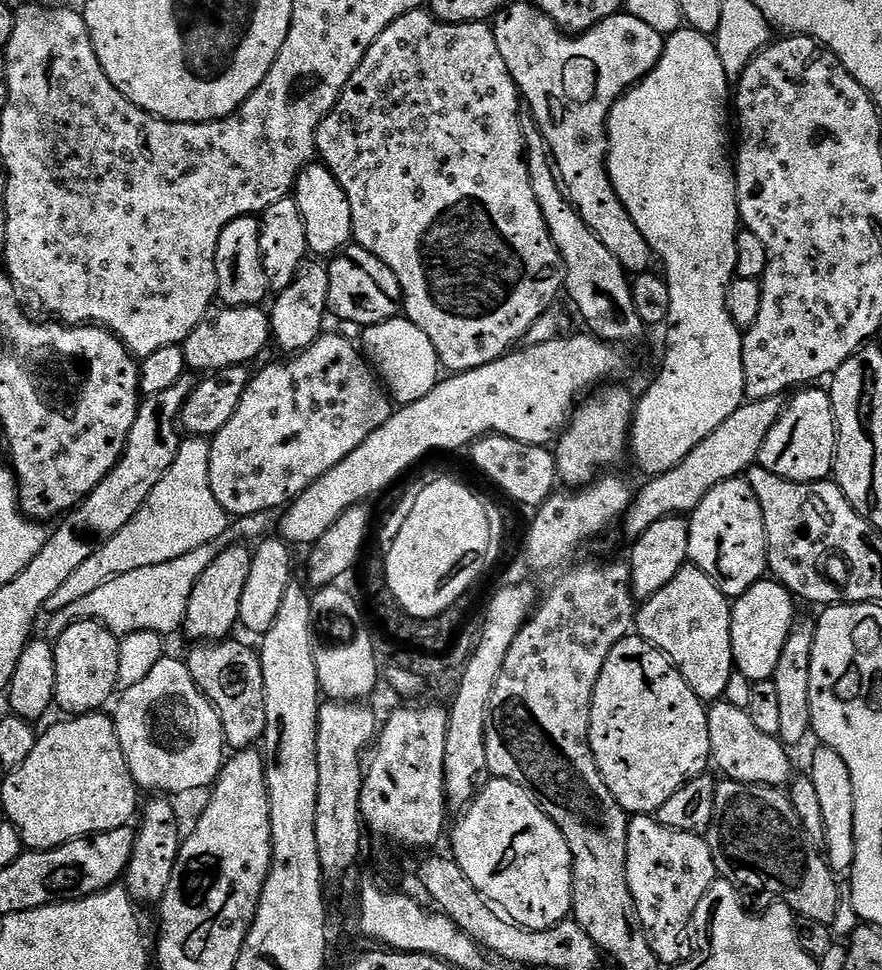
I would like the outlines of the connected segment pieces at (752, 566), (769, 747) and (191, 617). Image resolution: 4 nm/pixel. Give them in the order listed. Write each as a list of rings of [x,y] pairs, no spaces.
[[[747,478],[718,482],[718,486],[714,486],[714,490],[710,490],[690,513],[688,533],[689,561],[714,581],[722,595],[741,596],[750,590],[750,586],[765,579],[768,572],[766,526],[758,494],[754,494]]]
[[[727,702],[713,703],[708,708],[708,725],[711,763],[715,767],[717,764],[727,779],[743,784],[765,784],[768,788],[780,788],[793,779],[792,760],[784,753],[787,752],[785,745],[777,737],[756,729],[745,709],[730,706]]]
[[[234,544],[222,550],[210,566],[206,566],[206,574],[198,578],[194,590],[188,599],[188,609],[184,619],[183,635],[188,635],[192,642],[219,642],[233,635],[232,627],[237,627],[240,618],[242,590],[246,586],[246,578],[250,578],[250,562],[253,549],[244,544]]]

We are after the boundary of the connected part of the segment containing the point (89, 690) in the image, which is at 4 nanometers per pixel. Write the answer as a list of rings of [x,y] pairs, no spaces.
[[[75,619],[65,632],[55,637],[56,698],[55,707],[69,717],[99,712],[118,692],[118,654],[120,640],[96,620]]]

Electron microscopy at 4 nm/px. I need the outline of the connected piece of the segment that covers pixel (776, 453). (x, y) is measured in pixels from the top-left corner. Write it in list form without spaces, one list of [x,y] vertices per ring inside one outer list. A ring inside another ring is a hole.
[[[808,386],[797,391],[792,398],[789,404],[787,401],[783,405],[778,422],[774,422],[770,434],[766,434],[762,442],[759,467],[799,484],[828,480],[836,462],[836,419],[832,397],[820,386]]]

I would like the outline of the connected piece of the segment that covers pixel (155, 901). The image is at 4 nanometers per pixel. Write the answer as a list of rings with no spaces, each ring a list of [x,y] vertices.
[[[148,798],[145,804],[143,801],[142,811],[138,816],[140,828],[135,829],[134,850],[128,863],[128,871],[122,877],[123,887],[128,889],[128,897],[137,906],[159,905],[166,894],[166,886],[170,886],[170,874],[174,874],[182,843],[182,831],[180,832],[180,824],[176,821],[176,808],[171,802],[173,803],[168,798]]]

